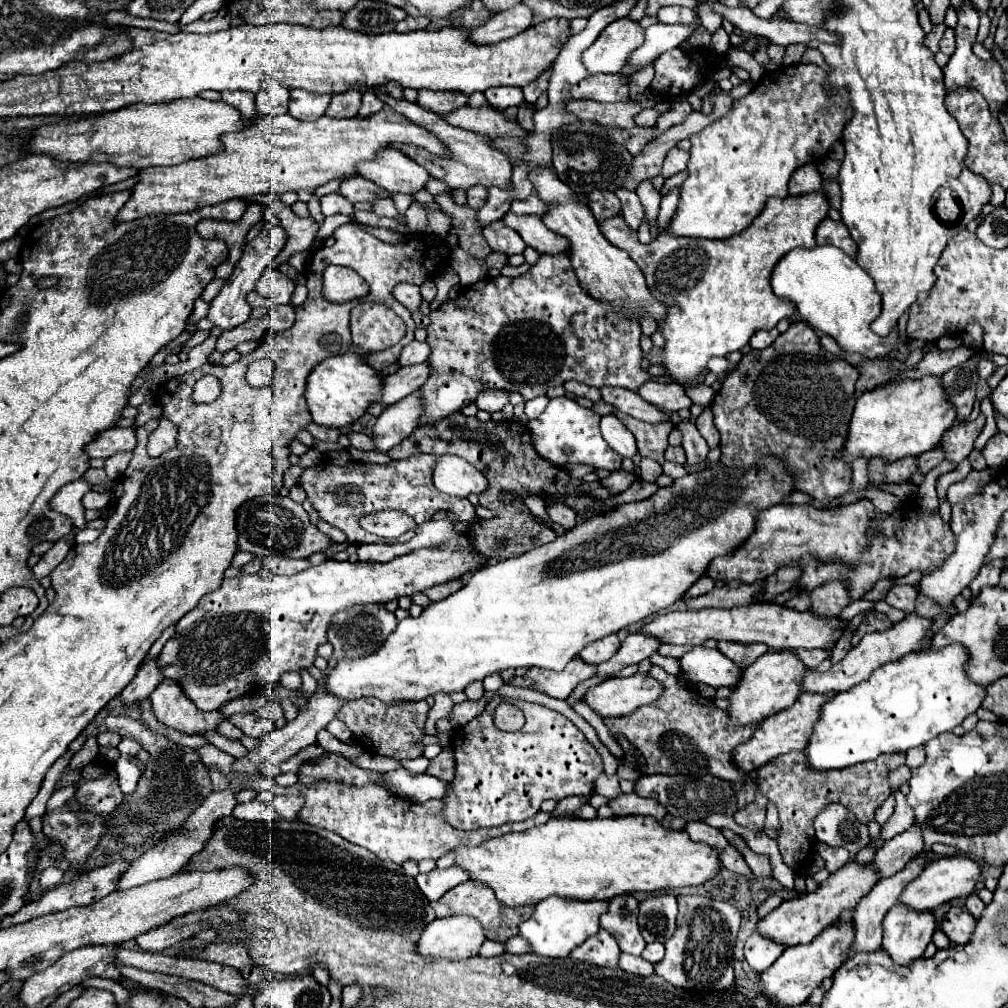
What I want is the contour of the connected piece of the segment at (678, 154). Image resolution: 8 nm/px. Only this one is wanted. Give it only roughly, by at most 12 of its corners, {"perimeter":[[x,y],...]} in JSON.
{"perimeter":[[671,149],[663,161],[661,177],[685,171],[689,153]]}

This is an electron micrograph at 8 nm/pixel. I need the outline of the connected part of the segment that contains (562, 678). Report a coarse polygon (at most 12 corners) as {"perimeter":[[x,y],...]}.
{"perimeter":[[579,657],[555,673],[531,667],[525,677],[533,689],[555,699],[567,699],[595,665]]}

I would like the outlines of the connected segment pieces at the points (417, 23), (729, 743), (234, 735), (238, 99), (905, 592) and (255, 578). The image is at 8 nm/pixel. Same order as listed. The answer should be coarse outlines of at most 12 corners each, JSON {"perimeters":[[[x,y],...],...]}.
{"perimeters":[[[407,17],[397,23],[397,33],[419,31],[429,25],[427,17]],[[653,665],[663,695],[605,719],[645,757],[645,773],[745,773],[737,727],[711,699]],[[229,721],[217,727],[217,733],[227,739],[239,739],[241,729]],[[223,91],[221,99],[241,117],[255,115],[255,95],[247,91]],[[895,585],[885,601],[905,615],[915,610],[917,589]],[[473,547],[223,579],[157,657],[219,711],[309,669],[335,613],[473,573]]]}

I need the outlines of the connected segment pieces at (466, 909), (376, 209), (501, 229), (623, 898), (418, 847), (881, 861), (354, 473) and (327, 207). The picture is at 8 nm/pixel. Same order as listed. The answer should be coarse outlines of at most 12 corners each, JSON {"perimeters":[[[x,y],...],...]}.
{"perimeters":[[[471,881],[431,903],[437,917],[469,913],[505,943],[533,909],[509,909]],[[391,197],[375,199],[373,213],[379,217],[397,217]],[[503,221],[483,229],[487,245],[513,255],[525,249],[521,235]],[[631,893],[607,901],[599,919],[619,947],[641,955],[639,901]],[[353,785],[271,787],[303,795],[299,821],[379,859],[437,861],[457,845],[549,820],[459,831],[441,801]],[[913,825],[875,853],[879,879],[893,877],[921,853]],[[435,455],[303,469],[299,485],[351,545],[387,543],[359,521],[397,509],[471,523],[469,499],[443,495]],[[339,193],[321,197],[325,217],[353,215],[353,205]]]}

